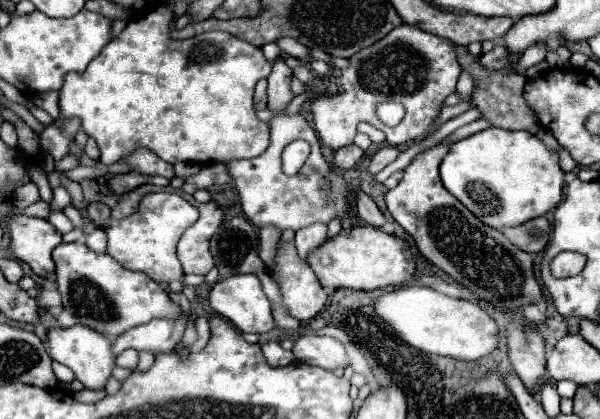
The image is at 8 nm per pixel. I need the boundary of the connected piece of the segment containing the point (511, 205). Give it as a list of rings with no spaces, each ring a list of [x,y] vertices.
[[[496,126],[454,142],[440,164],[440,178],[444,188],[478,220],[498,230],[554,210],[562,202],[564,188],[564,172],[554,150],[534,134],[510,132]]]

